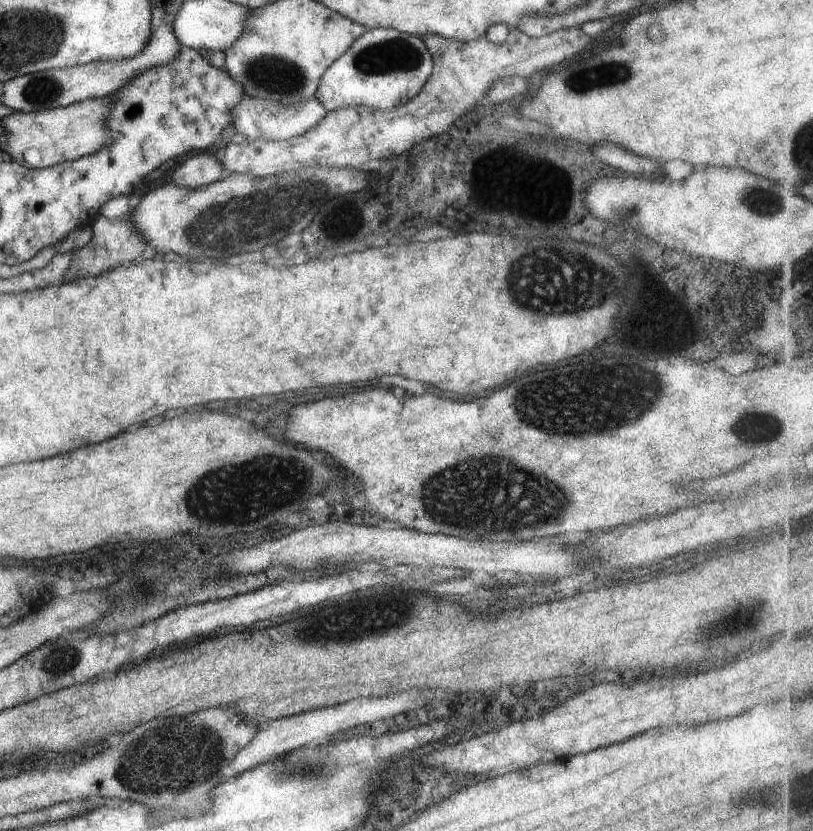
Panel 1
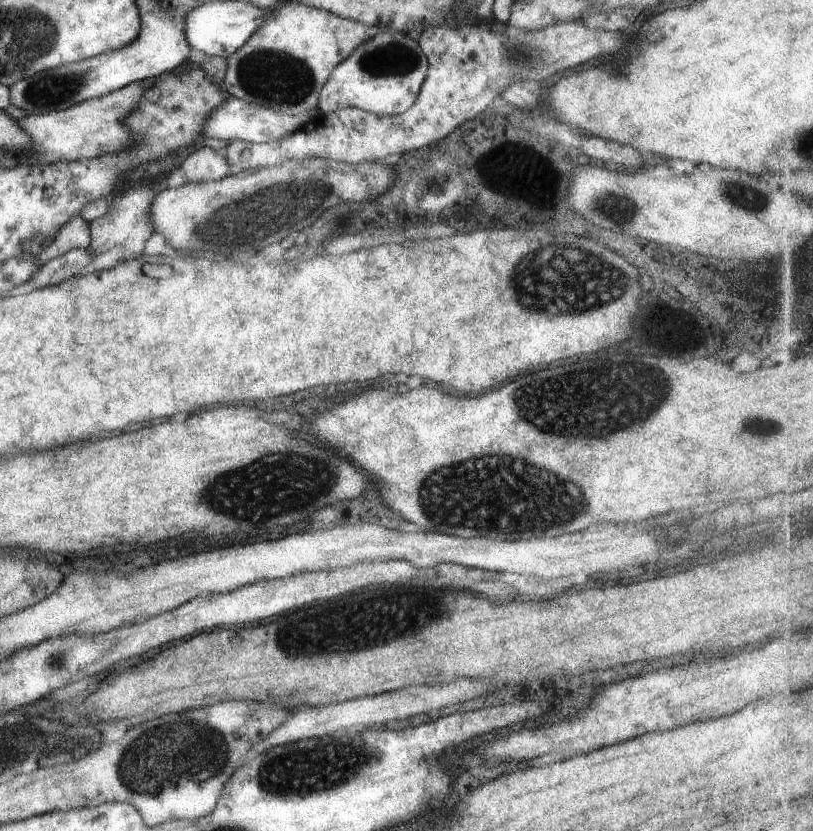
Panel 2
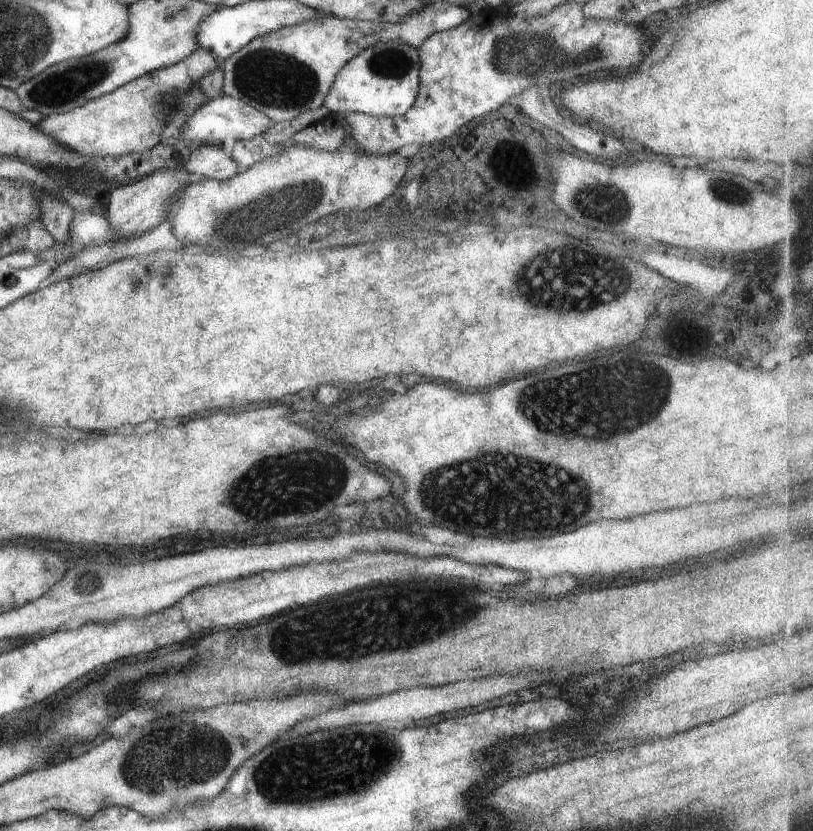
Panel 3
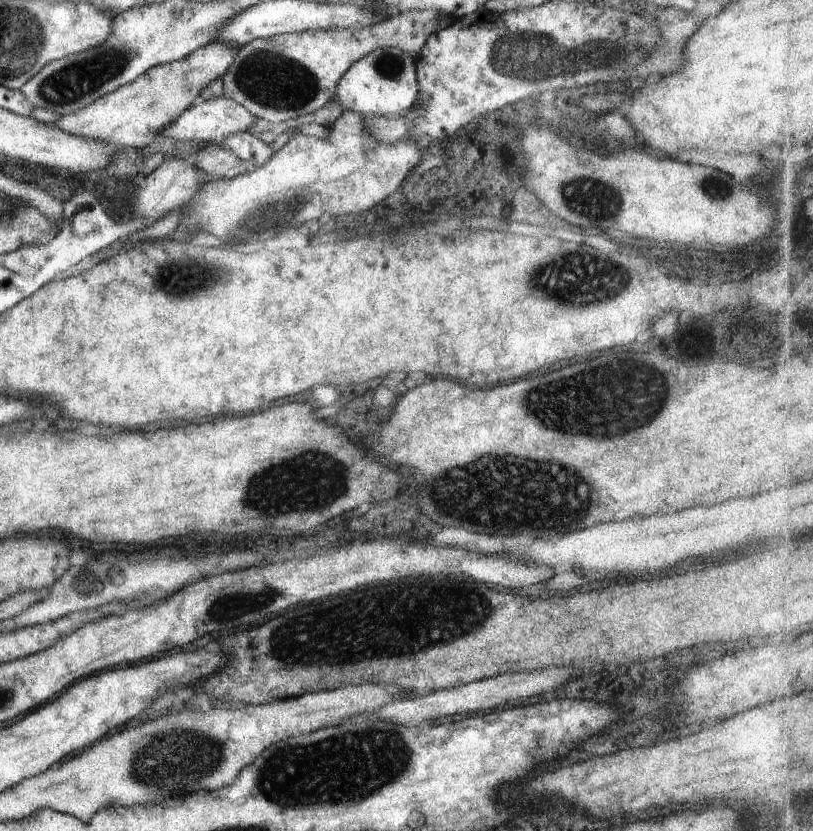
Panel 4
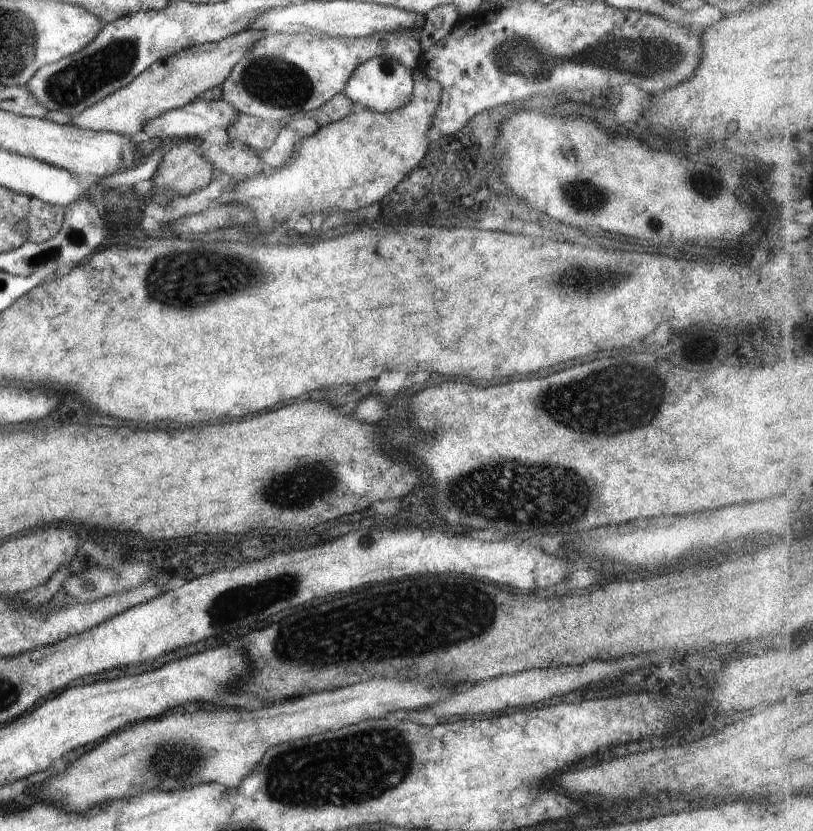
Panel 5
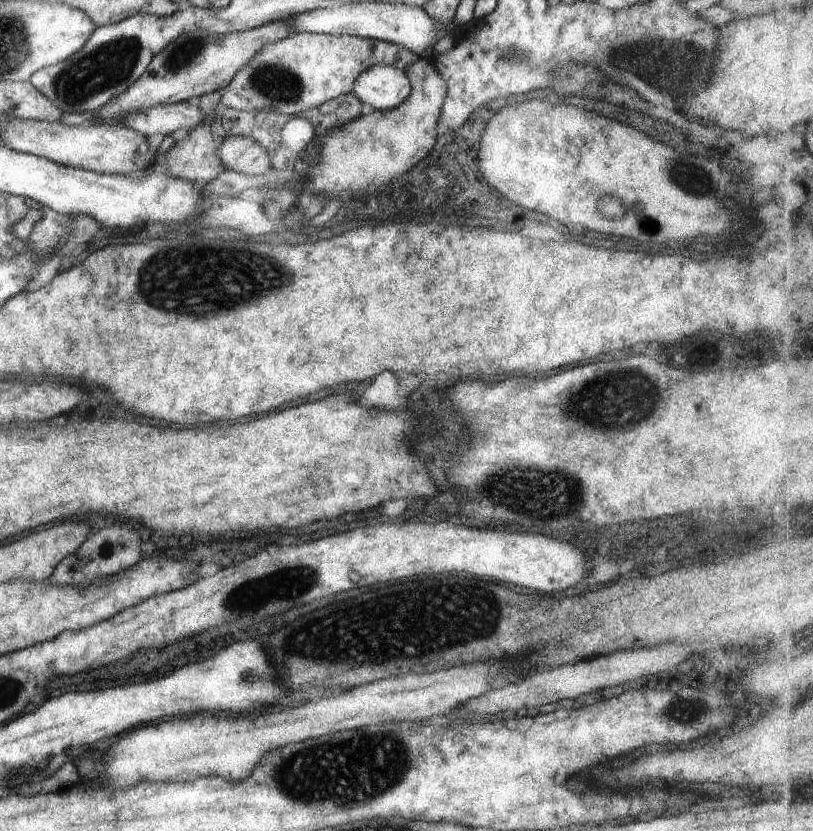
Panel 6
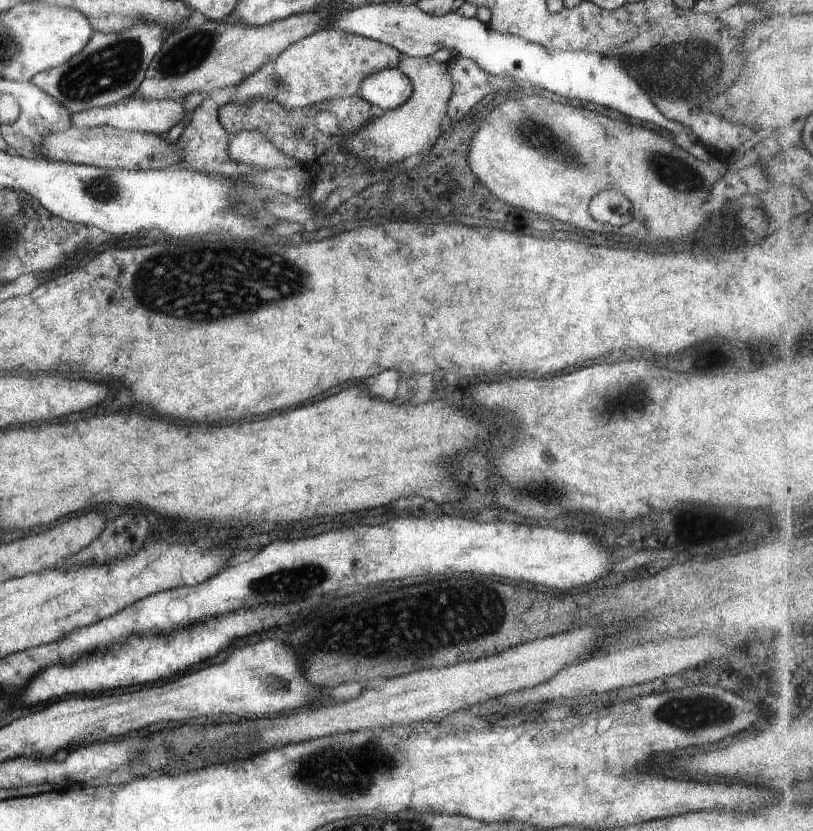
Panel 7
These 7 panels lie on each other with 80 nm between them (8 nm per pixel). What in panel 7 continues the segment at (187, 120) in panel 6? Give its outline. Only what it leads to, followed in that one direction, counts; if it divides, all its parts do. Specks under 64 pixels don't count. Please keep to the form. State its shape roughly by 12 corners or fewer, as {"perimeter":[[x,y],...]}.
{"perimeter":[[131,96],[73,113],[73,127],[109,125],[164,136],[179,100]]}

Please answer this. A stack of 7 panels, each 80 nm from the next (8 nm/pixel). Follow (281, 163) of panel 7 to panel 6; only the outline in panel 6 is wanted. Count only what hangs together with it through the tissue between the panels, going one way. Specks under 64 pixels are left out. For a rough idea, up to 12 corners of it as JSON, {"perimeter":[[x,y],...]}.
{"perimeter":[[225,136],[216,148],[227,170],[249,176],[271,167],[255,139]]}

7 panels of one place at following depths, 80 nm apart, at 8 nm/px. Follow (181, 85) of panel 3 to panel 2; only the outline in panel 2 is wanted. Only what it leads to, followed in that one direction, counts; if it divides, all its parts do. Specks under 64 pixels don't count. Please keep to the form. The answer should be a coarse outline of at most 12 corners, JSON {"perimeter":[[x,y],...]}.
{"perimeter":[[147,77],[16,123],[31,163],[125,151]]}

